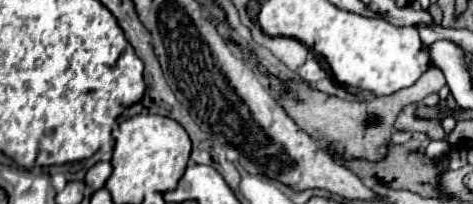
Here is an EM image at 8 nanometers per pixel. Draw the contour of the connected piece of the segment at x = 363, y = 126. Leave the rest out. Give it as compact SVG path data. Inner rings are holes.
M429 68L413 86L409 88L403 88L399 92L393 92L389 96L381 96L381 98L373 98L373 100L363 100L363 102L345 102L345 100L339 100L335 96L329 96L329 94L323 94L323 92L317 92L317 90L311 90L307 84L299 84L297 90L291 90L291 94L287 98L279 98L279 104L287 110L287 114L299 124L299 128L303 128L307 134L311 134L313 138L319 140L319 144L323 148L333 148L335 152L339 154L345 154L345 156L353 156L353 158L367 158L367 160L381 160L385 156L385 146L391 138L391 128L393 128L393 122L397 118L397 112L401 112L405 106L409 104L415 104L415 102L421 102L425 96L433 94L433 92L439 92L441 88L445 86L445 78L443 78L443 72L439 68Z

